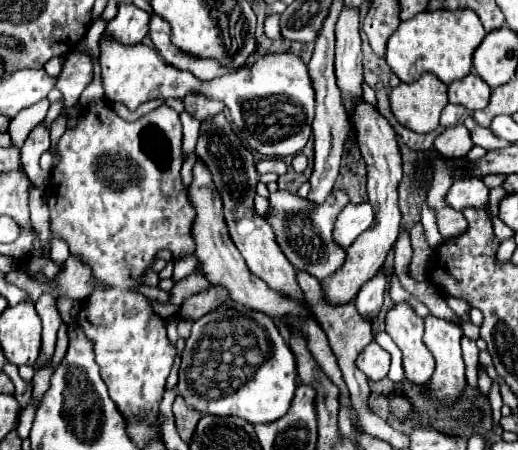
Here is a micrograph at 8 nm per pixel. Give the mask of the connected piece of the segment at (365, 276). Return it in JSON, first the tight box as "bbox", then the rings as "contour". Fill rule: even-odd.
{"bbox":[320,98,402,306],"contour":[[[364,98],[352,106],[352,126],[356,126],[356,142],[360,146],[360,152],[364,156],[366,168],[368,168],[368,202],[372,202],[372,208],[376,210],[376,218],[372,226],[362,232],[354,244],[346,250],[346,260],[332,278],[324,278],[320,282],[324,300],[330,306],[342,306],[356,298],[360,286],[374,278],[374,274],[384,266],[388,252],[392,250],[398,230],[400,230],[400,210],[398,210],[398,182],[402,178],[402,156],[396,140],[394,128],[388,124],[388,120],[378,112],[378,108]]]}

